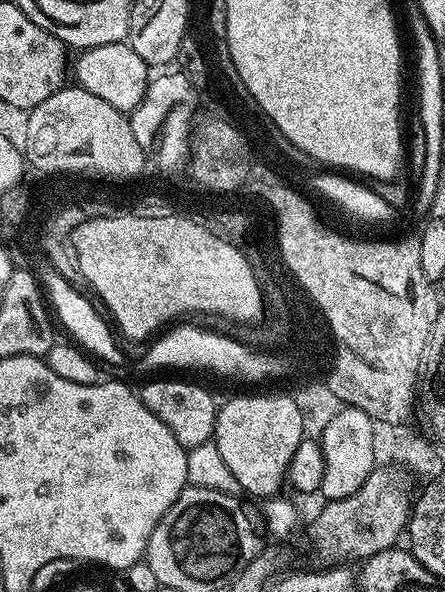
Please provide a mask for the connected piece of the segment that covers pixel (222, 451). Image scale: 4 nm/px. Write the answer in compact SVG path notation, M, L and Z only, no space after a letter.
M244 393L241 397L232 397L216 410L216 432L214 440L218 447L218 455L226 467L230 467L230 475L238 479L241 490L259 499L271 499L285 488L288 475L288 464L294 459L294 451L298 451L298 443L305 440L302 414L295 399L288 393Z

